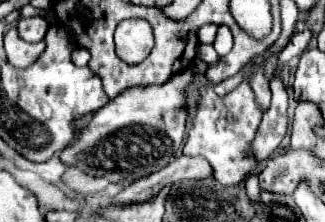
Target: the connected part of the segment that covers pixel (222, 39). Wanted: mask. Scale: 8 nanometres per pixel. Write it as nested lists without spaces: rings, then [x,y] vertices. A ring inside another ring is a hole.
[[[219,26],[217,38],[215,38],[215,42],[213,42],[213,48],[217,50],[219,56],[225,56],[225,54],[231,50],[231,46],[233,46],[233,36],[231,36],[229,28],[227,28],[227,26]]]

